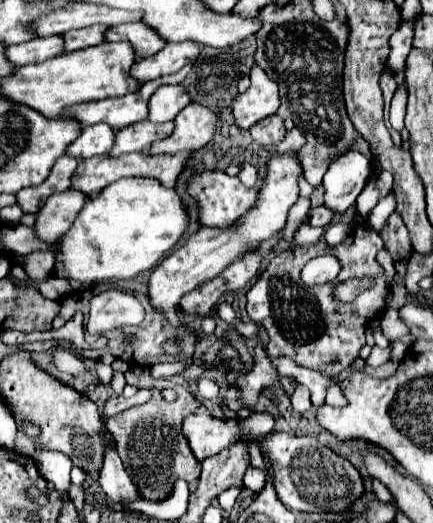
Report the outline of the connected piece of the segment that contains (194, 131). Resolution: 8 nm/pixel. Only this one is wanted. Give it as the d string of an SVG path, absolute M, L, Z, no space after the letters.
M188 104L174 118L174 132L164 140L156 140L148 148L148 154L158 156L200 150L212 140L216 122L218 116L210 108L204 108L202 104Z

